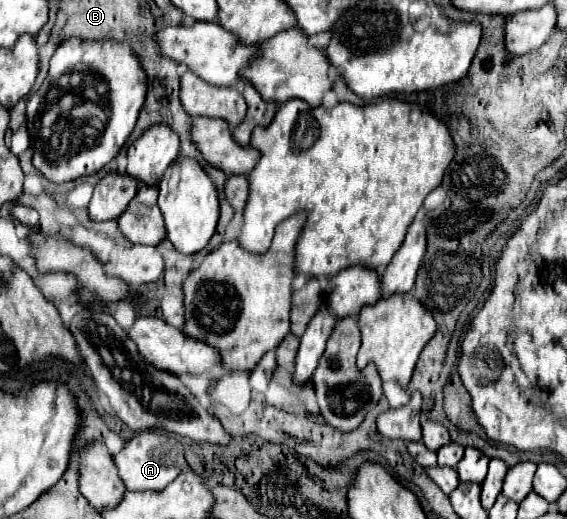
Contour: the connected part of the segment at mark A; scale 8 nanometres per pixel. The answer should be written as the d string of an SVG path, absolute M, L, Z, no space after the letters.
M160 431L136 433L126 443L126 447L114 455L114 463L128 491L162 491L188 465L184 457L184 447L174 437Z

